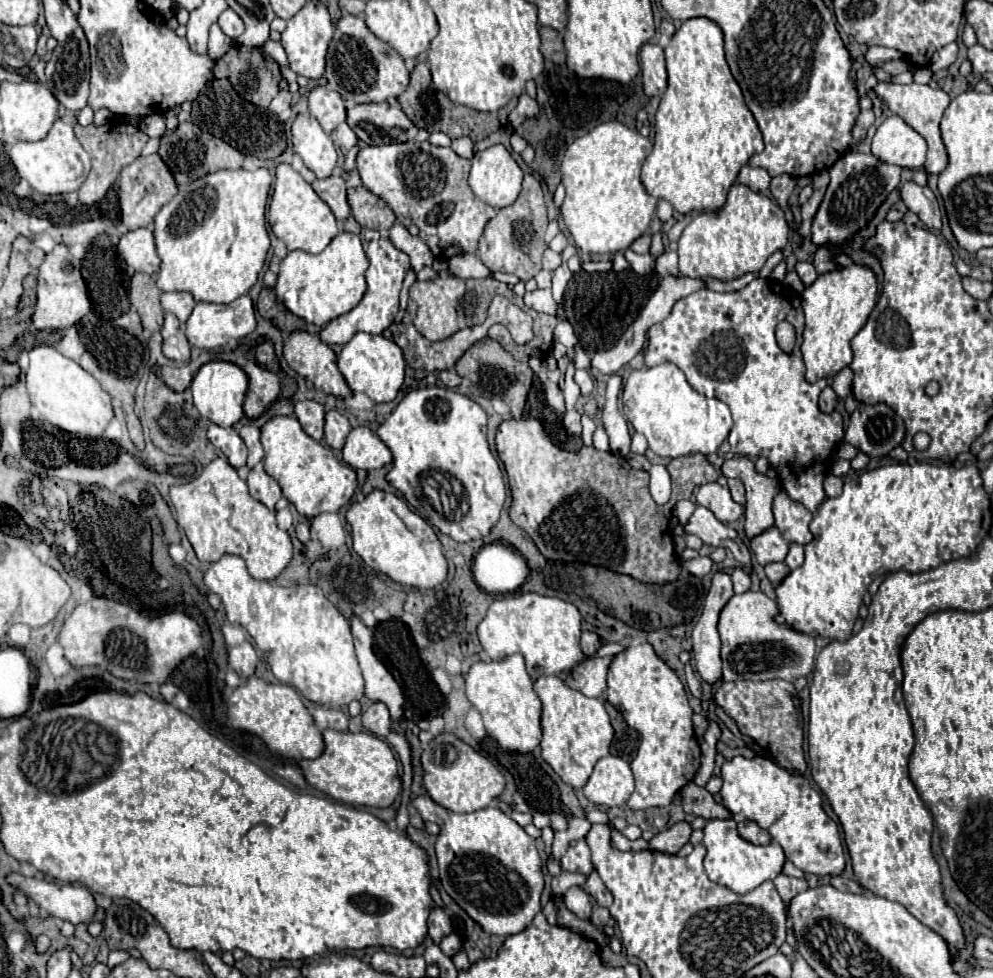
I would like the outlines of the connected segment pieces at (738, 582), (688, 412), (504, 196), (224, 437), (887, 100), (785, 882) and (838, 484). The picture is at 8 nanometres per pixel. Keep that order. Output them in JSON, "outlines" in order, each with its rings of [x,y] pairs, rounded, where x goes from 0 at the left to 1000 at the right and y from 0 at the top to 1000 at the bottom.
{"outlines":[[[[740,580],[736,592],[738,592],[740,606],[750,606],[756,600],[756,588],[748,580]]],[[[678,371],[635,379],[627,394],[627,420],[639,441],[652,447],[654,459],[668,469],[698,463],[722,463],[738,435],[734,416],[724,408],[704,404],[692,392],[688,379]]],[[[507,148],[480,154],[472,179],[476,197],[496,214],[515,210],[525,195],[527,175]]],[[[210,435],[208,441],[210,451],[221,457],[227,467],[231,469],[231,473],[235,478],[245,478],[249,471],[249,457],[245,453],[245,449],[241,447],[241,443],[237,439],[229,439],[229,437],[221,437],[221,435]]],[[[883,85],[879,89],[879,95],[901,116],[905,118],[913,128],[917,128],[936,148],[934,152],[934,165],[932,165],[932,175],[934,177],[942,177],[946,179],[952,171],[954,171],[954,154],[952,148],[948,144],[948,136],[946,136],[946,126],[950,120],[950,113],[956,109],[958,99],[950,93],[950,91],[940,91],[936,87],[903,87],[903,85]]],[[[789,893],[782,895],[782,897],[778,899],[778,903],[780,903],[780,907],[782,907],[782,911],[784,911],[784,915],[787,915],[787,919],[789,919],[791,923],[795,923],[797,917],[801,917],[803,913],[807,913],[807,911],[813,909],[813,901],[811,901],[811,899],[793,897],[793,895],[789,895]]],[[[833,486],[829,498],[831,498],[833,508],[843,508],[847,504],[847,500],[849,500],[849,490],[841,488],[841,486]]]]}

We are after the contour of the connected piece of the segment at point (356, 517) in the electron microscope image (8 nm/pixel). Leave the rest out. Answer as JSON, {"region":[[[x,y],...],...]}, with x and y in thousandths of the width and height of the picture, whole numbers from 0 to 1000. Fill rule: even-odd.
{"region":[[[376,500],[366,512],[353,514],[349,520],[358,565],[378,584],[392,588],[396,594],[420,602],[436,602],[450,590],[450,574],[436,539],[418,527],[406,508]]]}

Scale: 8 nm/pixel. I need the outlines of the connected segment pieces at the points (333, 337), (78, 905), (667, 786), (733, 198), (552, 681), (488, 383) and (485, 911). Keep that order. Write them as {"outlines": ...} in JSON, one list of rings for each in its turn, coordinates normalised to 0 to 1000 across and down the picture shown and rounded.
{"outlines":[[[[384,242],[382,246],[372,248],[370,265],[372,265],[372,275],[368,277],[370,298],[368,298],[366,306],[362,308],[362,312],[358,316],[353,316],[351,320],[331,328],[321,338],[321,345],[329,353],[347,353],[362,338],[368,338],[368,340],[374,340],[374,343],[384,343],[398,328],[398,322],[400,322],[403,314],[404,289],[406,289],[406,283],[408,283],[408,279],[412,275],[412,263],[406,257],[398,255],[396,248],[390,242]]],[[[9,893],[7,903],[23,911],[27,919],[35,921],[49,936],[65,940],[74,946],[90,942],[98,929],[90,909],[84,905],[59,905],[19,893]]],[[[654,657],[641,662],[633,660],[621,668],[613,680],[611,717],[627,731],[631,741],[646,749],[646,762],[635,780],[639,809],[631,823],[635,827],[674,823],[680,811],[700,794],[706,776],[706,766],[696,739],[698,725],[692,717],[688,698],[680,686],[664,674]]],[[[738,189],[726,214],[702,218],[688,234],[682,251],[684,277],[690,283],[718,283],[736,287],[752,277],[764,277],[778,257],[789,255],[795,240],[795,228],[789,214],[770,199],[750,189]]],[[[545,690],[537,700],[541,713],[547,719],[545,725],[545,774],[557,784],[557,788],[575,805],[589,805],[593,792],[607,772],[613,772],[617,756],[617,743],[605,715],[593,715],[583,707],[573,704],[563,692]]],[[[484,347],[480,349],[472,359],[468,359],[468,363],[460,369],[458,373],[460,381],[464,385],[472,385],[474,394],[480,396],[484,400],[486,406],[490,408],[507,408],[513,416],[519,428],[525,428],[527,416],[529,416],[529,408],[537,390],[537,379],[531,371],[525,371],[521,367],[517,367],[515,361],[511,361],[501,349],[496,347]]],[[[420,815],[416,823],[420,825],[420,829],[428,839],[440,842],[444,848],[438,862],[438,872],[442,880],[442,899],[446,909],[460,921],[460,925],[466,927],[470,936],[478,940],[494,956],[519,956],[531,950],[537,938],[545,931],[543,919],[547,911],[545,876],[541,872],[539,858],[533,856],[525,844],[521,844],[501,825],[488,825],[476,831],[462,833],[440,823],[434,815]]]]}

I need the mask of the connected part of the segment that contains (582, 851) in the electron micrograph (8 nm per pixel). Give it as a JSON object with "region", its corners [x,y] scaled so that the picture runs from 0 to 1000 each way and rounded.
{"region":[[[585,858],[579,864],[575,864],[571,868],[571,872],[565,876],[565,884],[567,887],[595,887],[595,870],[591,866],[591,862]]]}

